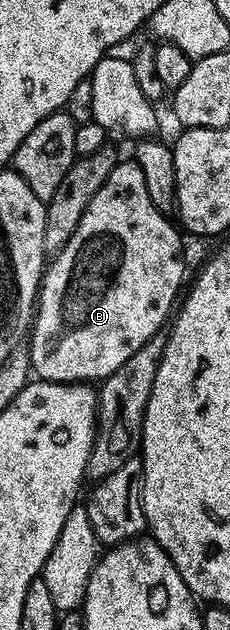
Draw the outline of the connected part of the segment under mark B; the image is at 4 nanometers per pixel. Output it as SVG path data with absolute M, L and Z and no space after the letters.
M135 161L117 162L116 168L110 173L110 177L104 182L102 189L98 189L98 193L90 201L86 213L82 213L82 221L78 221L78 229L74 231L74 237L51 260L42 280L42 286L38 292L38 310L34 326L30 332L30 347L32 343L30 367L35 374L36 371L40 374L37 376L41 380L50 383L86 383L92 385L97 381L109 379L118 369L122 369L122 365L126 365L126 361L130 361L130 357L134 357L134 353L138 353L138 349L142 349L142 345L146 345L146 341L161 334L163 327L160 326L167 321L171 311L173 314L178 303L178 296L185 286L184 247L180 244L181 232L178 230L177 224L173 220L172 224L168 218L169 216L165 212L160 211L154 205L154 201L150 201L150 193L146 193L146 177L142 175L140 166Z

